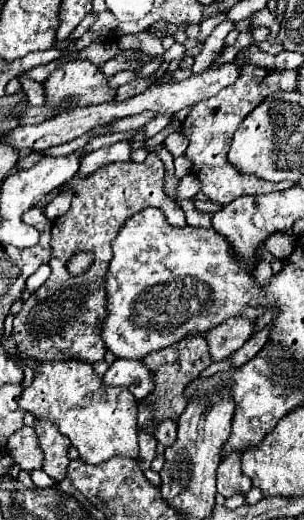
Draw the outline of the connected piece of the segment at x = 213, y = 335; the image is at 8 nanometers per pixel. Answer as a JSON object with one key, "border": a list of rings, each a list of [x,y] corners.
{"border":[[[230,317],[218,327],[210,329],[206,333],[210,355],[214,361],[222,361],[230,357],[234,351],[238,351],[254,333],[256,319],[246,319],[246,317]]]}

